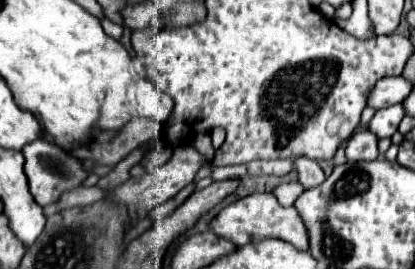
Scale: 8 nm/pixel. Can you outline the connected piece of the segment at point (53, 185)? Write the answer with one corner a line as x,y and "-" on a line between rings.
41,139
31,141
21,151
25,155
25,175
29,179
29,191
41,207
53,205
61,197
63,191
79,187
83,179
87,177
87,171
81,167
79,159
67,155
65,149
49,145
47,141
41,141

